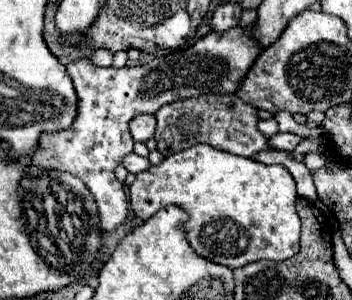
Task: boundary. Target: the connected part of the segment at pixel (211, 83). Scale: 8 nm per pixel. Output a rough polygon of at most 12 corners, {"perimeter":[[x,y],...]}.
{"perimeter":[[236,26],[144,66],[66,66],[70,128],[32,164],[78,176],[102,230],[126,220],[114,168],[130,120],[234,94],[260,44]]}

